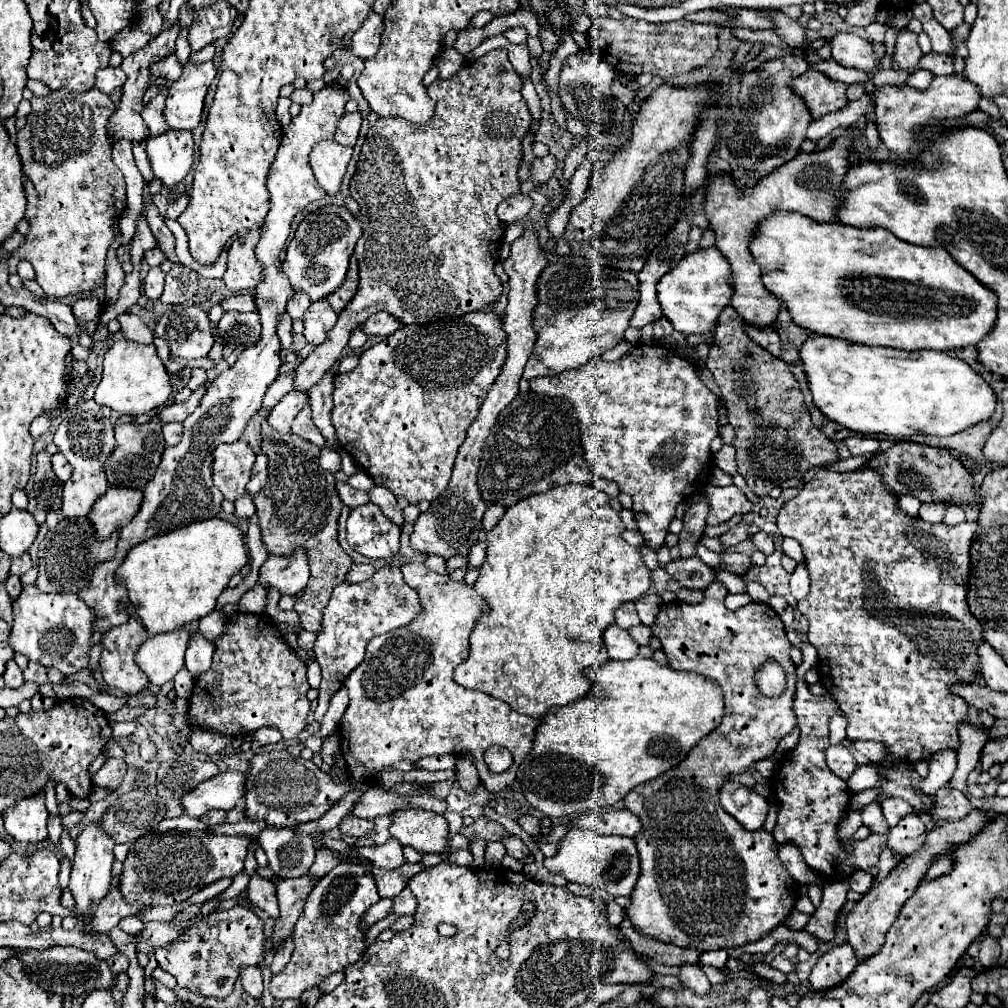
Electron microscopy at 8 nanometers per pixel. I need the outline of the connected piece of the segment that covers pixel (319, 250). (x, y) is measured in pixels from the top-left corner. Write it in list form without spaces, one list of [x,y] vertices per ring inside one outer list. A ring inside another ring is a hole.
[[[324,205],[322,209],[308,213],[298,225],[294,239],[288,245],[286,261],[282,263],[292,289],[304,291],[310,301],[320,301],[332,295],[346,279],[348,261],[360,235],[362,227],[346,207]]]

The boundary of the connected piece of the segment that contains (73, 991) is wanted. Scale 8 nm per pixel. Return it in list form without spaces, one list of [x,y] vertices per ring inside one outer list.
[[[48,947],[48,949],[12,949],[14,955],[26,975],[38,983],[44,991],[50,991],[50,993],[60,993],[60,995],[70,995],[70,997],[78,997],[78,995],[84,995],[84,993],[90,993],[94,989],[108,989],[112,987],[112,971],[110,967],[106,965],[104,959],[98,959],[94,953],[88,953],[84,949],[78,949],[78,947]]]

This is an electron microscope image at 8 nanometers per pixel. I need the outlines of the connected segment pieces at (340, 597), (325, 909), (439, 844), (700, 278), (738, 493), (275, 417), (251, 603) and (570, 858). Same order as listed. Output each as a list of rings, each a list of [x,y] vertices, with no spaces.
[[[382,567],[378,569],[368,581],[364,583],[340,583],[330,601],[324,609],[324,625],[318,633],[318,639],[314,643],[314,653],[318,657],[318,665],[322,667],[322,683],[320,683],[320,697],[318,707],[314,711],[314,721],[322,721],[330,695],[336,693],[342,687],[342,681],[346,675],[360,665],[364,659],[364,651],[368,641],[378,633],[388,633],[392,629],[408,625],[412,619],[416,619],[422,613],[422,603],[410,585],[402,579],[402,571],[398,567]]]
[[[344,863],[324,875],[306,899],[304,911],[292,933],[296,949],[288,965],[272,977],[270,993],[276,999],[300,999],[306,989],[318,987],[334,971],[344,971],[348,965],[360,961],[366,951],[368,933],[368,929],[362,929],[360,921],[378,899],[376,883],[362,865]]]
[[[420,809],[396,811],[390,833],[394,839],[398,839],[404,845],[414,847],[422,855],[426,853],[448,855],[450,853],[448,821],[438,813],[420,811]]]
[[[716,247],[696,249],[658,281],[658,301],[662,305],[662,313],[672,321],[676,331],[686,335],[708,333],[716,325],[720,311],[732,299],[734,287],[730,285],[730,279],[732,269]]]
[[[708,485],[704,491],[708,493],[712,505],[712,511],[708,513],[708,521],[706,521],[710,527],[728,521],[736,513],[750,513],[754,507],[754,503],[736,485],[730,487]]]
[[[288,393],[282,397],[282,401],[270,411],[268,423],[270,427],[274,427],[280,435],[290,433],[290,425],[296,419],[296,415],[300,413],[300,409],[308,403],[308,395],[306,393]]]
[[[254,585],[248,593],[244,593],[244,597],[238,603],[238,609],[244,613],[262,613],[266,609],[268,603],[268,591],[264,587]]]
[[[572,829],[568,837],[560,841],[560,849],[554,857],[544,859],[544,867],[550,873],[564,875],[568,881],[588,885],[592,889],[608,891],[610,895],[632,895],[636,881],[640,877],[640,857],[634,839],[630,837],[606,837],[600,833]]]

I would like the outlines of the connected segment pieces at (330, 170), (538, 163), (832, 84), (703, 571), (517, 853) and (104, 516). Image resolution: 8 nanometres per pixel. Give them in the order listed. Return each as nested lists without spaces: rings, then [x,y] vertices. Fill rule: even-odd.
[[[324,141],[312,149],[312,171],[318,183],[330,193],[336,195],[342,187],[342,177],[352,159],[352,147],[338,145],[336,141]]]
[[[552,153],[546,155],[546,157],[542,157],[542,159],[536,159],[534,165],[532,165],[532,169],[530,169],[530,173],[532,173],[530,179],[526,183],[522,183],[522,193],[526,195],[528,191],[532,191],[532,187],[536,183],[546,183],[554,175],[556,167],[558,167],[558,161],[556,161],[556,157]]]
[[[812,67],[806,73],[790,79],[790,89],[808,105],[814,121],[828,113],[836,113],[848,105],[846,85],[824,77],[824,73]]]
[[[680,557],[664,565],[666,573],[680,585],[690,589],[706,589],[708,583],[714,581],[714,571],[698,561],[698,557]]]
[[[506,835],[506,837],[502,837],[500,841],[502,841],[504,847],[506,847],[506,855],[510,855],[510,857],[514,857],[514,859],[522,859],[522,857],[526,857],[526,855],[530,853],[528,847],[526,847],[520,839],[516,839],[514,835]]]
[[[110,487],[92,507],[92,513],[88,519],[92,521],[96,535],[108,537],[110,533],[122,529],[132,521],[132,517],[138,513],[140,503],[144,499],[144,493],[140,489],[130,487]]]

